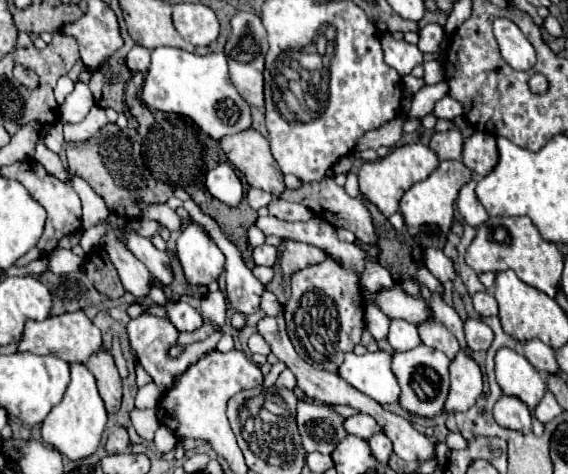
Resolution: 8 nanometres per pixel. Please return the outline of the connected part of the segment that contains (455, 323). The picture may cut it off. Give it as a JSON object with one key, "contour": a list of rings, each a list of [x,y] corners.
{"contour":[[[424,285],[420,287],[420,291],[422,291],[422,297],[430,303],[430,309],[432,309],[434,317],[436,317],[450,333],[456,335],[456,339],[458,339],[458,343],[460,343],[460,349],[462,349],[462,351],[468,351],[466,337],[464,337],[464,323],[462,323],[462,319],[458,317],[458,313],[456,313],[450,305],[446,305],[444,299],[436,297],[434,293],[430,293]]]}

